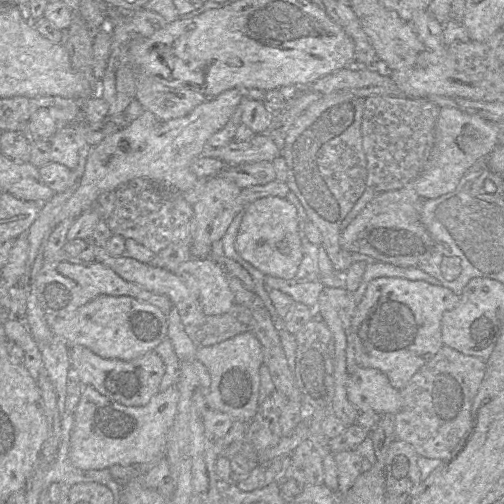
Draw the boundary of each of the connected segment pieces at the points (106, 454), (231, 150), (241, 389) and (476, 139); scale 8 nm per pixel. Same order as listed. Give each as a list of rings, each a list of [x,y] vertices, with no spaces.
[[[177,384],[159,391],[148,404],[141,407],[125,406],[101,395],[92,386],[84,386],[75,410],[69,458],[82,470],[108,469],[114,465],[153,465],[166,455],[168,434],[178,412],[179,390]]]
[[[268,133],[254,134],[247,141],[231,141],[222,147],[206,147],[202,156],[222,160],[226,165],[273,161],[281,154],[280,148]]]
[[[249,332],[211,346],[197,347],[195,358],[202,362],[211,376],[210,387],[205,391],[207,407],[230,415],[234,421],[249,424],[259,407],[260,367],[263,348]]]
[[[440,107],[434,128],[434,145],[429,159],[412,182],[422,199],[435,199],[452,192],[464,173],[478,160],[487,158],[499,145],[500,126],[478,115],[469,114],[458,107]]]

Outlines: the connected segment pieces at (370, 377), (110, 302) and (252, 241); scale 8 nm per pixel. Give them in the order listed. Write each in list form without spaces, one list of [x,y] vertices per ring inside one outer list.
[[[357,367],[347,383],[347,398],[349,402],[362,412],[375,412],[381,415],[395,415],[402,408],[400,391],[395,389],[386,374],[375,368]]]
[[[99,295],[75,312],[65,317],[57,317],[52,331],[61,337],[68,347],[81,345],[105,359],[134,360],[153,351],[168,335],[166,315],[156,306],[130,296]]]
[[[268,196],[248,204],[235,239],[239,255],[266,276],[291,279],[302,260],[299,217],[293,204],[285,198]]]

